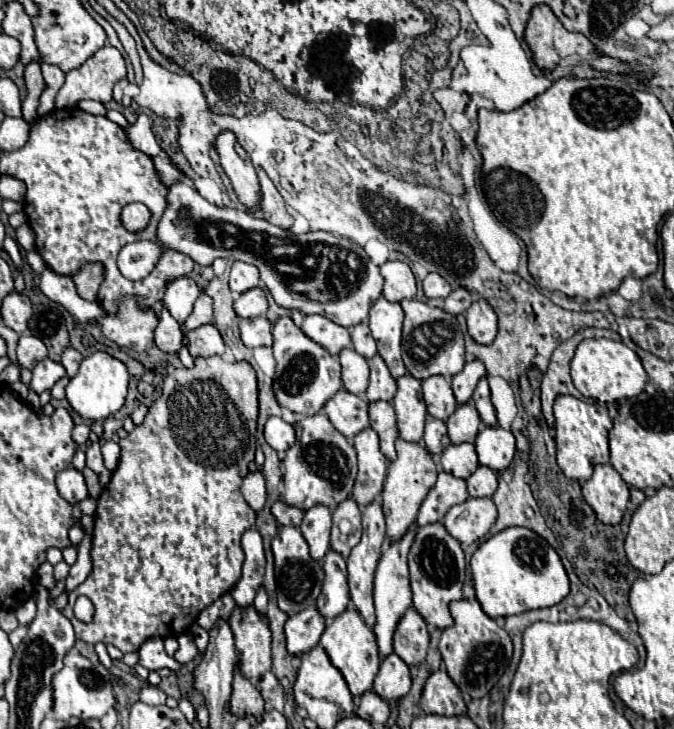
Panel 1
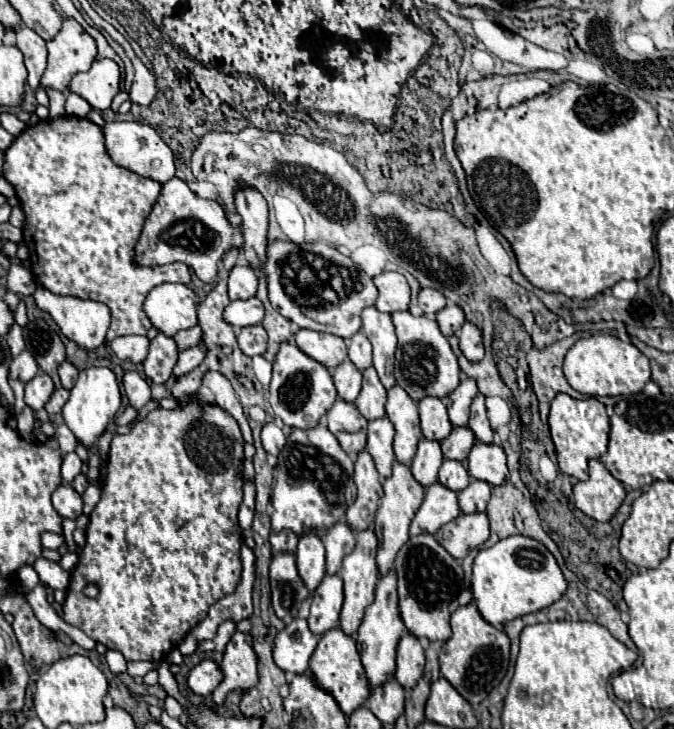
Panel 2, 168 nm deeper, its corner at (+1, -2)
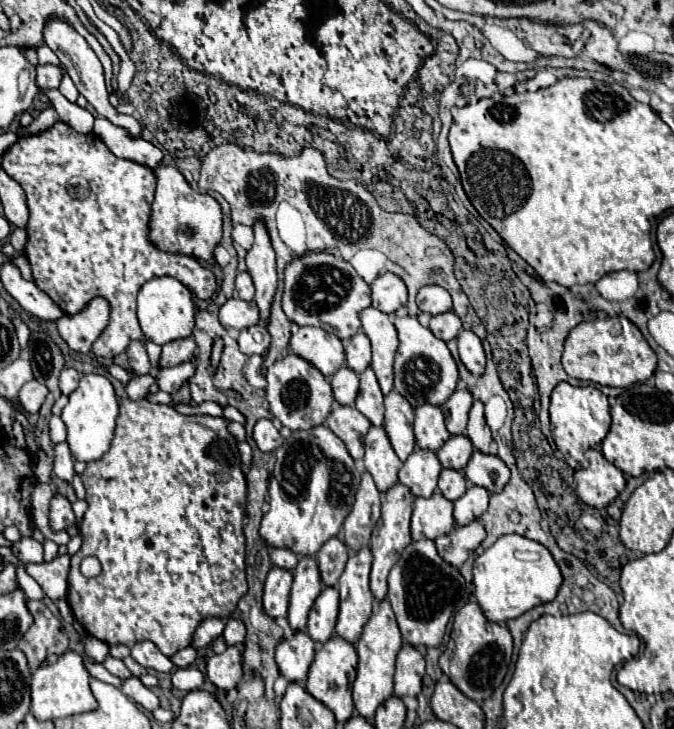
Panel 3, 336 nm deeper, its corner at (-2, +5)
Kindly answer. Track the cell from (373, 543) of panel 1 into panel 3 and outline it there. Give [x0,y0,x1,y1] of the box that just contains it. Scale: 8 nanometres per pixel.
[335,547,373,643]

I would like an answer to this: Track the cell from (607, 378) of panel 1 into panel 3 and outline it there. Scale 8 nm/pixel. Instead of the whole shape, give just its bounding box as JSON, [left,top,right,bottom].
[563,317,657,387]

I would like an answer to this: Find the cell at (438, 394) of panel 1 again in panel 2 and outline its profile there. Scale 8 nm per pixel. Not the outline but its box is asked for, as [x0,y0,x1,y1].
[418,398,452,442]

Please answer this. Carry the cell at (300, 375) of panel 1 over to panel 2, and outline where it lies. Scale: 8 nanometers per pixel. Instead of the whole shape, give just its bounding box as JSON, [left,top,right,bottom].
[268,342,336,430]

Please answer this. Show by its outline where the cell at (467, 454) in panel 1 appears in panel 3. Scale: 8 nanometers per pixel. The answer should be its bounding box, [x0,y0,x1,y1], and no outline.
[439,469,467,501]

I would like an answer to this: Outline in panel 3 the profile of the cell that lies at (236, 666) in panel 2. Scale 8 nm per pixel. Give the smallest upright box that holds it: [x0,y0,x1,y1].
[207,645,243,689]

